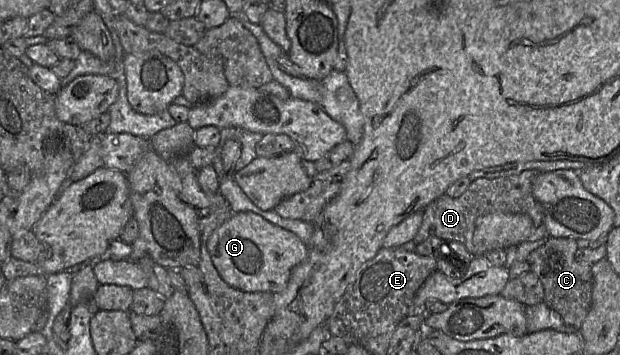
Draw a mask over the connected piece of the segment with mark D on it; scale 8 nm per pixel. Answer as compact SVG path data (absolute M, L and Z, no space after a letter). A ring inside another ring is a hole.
M525 170L517 175L493 179L478 178L471 182L468 189L459 197L443 194L423 209L422 224L413 240L419 244L429 237L462 243L473 254L473 234L478 217L489 213L520 213L530 216L535 226L544 224L543 208L532 194L533 181L538 172Z

